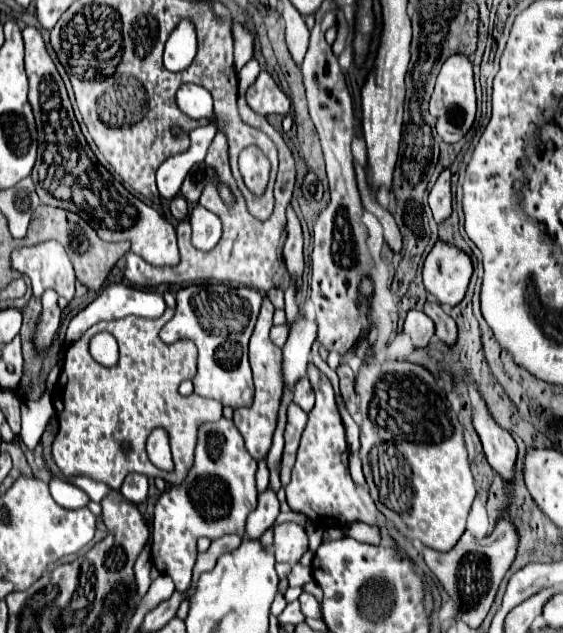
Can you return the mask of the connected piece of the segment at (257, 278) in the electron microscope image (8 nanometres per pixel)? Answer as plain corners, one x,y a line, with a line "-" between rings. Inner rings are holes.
241,95
239,97
239,113
241,113
241,119
251,125
251,127
257,127
261,131
265,131
273,143
277,145
281,157
279,157
279,171
277,171
277,203
275,203
275,211
273,215
267,219
267,221
259,221
255,219
245,203
243,203
243,196
239,191
236,180
231,175
231,169
229,169
229,161
227,161
227,141
225,141
225,135
223,133
217,133
209,151
207,151
207,157
205,157
205,165
211,167
215,171
215,179
211,183
205,185
199,204
202,204
205,208
213,211
221,223
223,223
223,235
221,235
221,241
217,243
215,249
203,253
203,251
197,251
196,248
191,247
191,226
188,220
181,221
177,228
177,241
179,245
179,251
181,251
181,261
179,265
173,269
173,267
151,267
149,263
145,263
143,259
139,259
139,255
135,253
127,253
125,259
125,269
123,269
123,279
131,285
139,285
139,287
151,287
151,285
161,285
161,283
193,283
193,279
217,279
221,283
229,281
231,285
245,285
245,287
253,287
253,289
259,289
261,293
271,287
277,287
281,285
281,289
285,291
287,289
287,283
289,283
289,273
287,273
287,267
285,267
285,261
283,261
283,243
285,243
285,237
287,237
287,219
285,219
285,209
287,209
287,203
291,201
291,193
293,193
293,185
295,185
295,161
293,161
293,155
287,147
287,143
283,141
283,137
267,123
267,119
263,115
257,115
245,101
245,97
-
215,181
223,181
231,193
235,195
235,203
233,205
227,205
225,201
221,201
221,195
217,193
217,185

